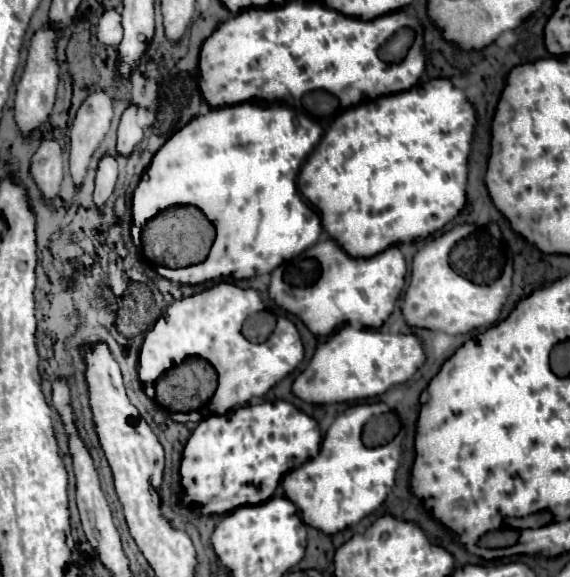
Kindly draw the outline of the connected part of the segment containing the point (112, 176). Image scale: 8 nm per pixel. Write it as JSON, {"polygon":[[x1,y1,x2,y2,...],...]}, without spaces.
{"polygon":[[104,157,98,163,98,173,96,173,96,189,94,189,94,205,104,211,104,205,114,193,116,185,116,161,112,157]]}

